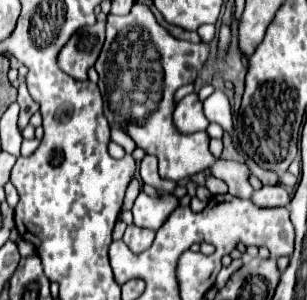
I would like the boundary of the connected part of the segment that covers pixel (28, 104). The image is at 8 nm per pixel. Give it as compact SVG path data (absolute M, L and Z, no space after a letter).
M22 80L20 86L18 86L18 104L20 104L20 120L18 120L18 124L20 124L20 128L24 128L24 126L28 124L28 120L30 120L30 116L32 116L34 112L38 112L38 106L36 106L36 102L30 98L24 80Z

